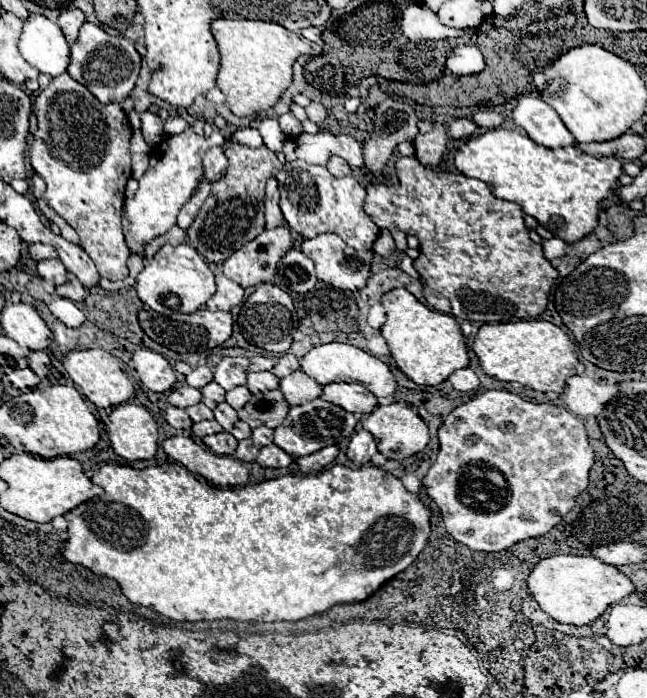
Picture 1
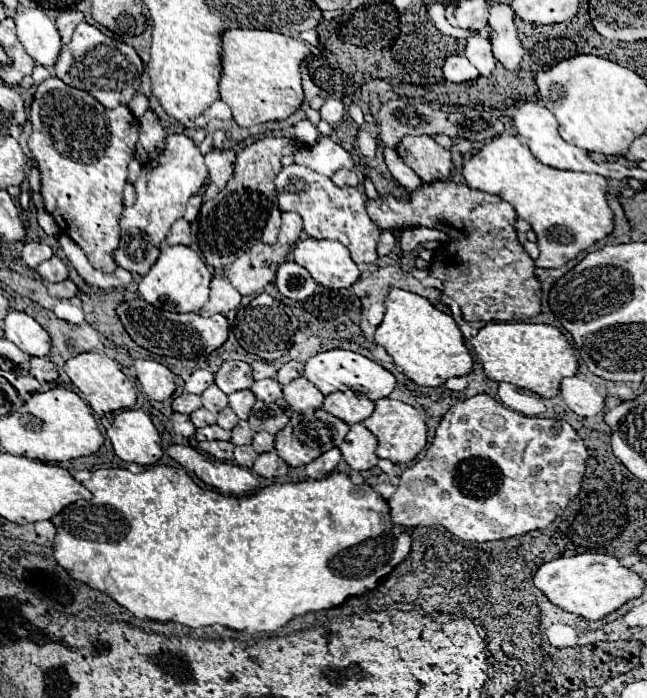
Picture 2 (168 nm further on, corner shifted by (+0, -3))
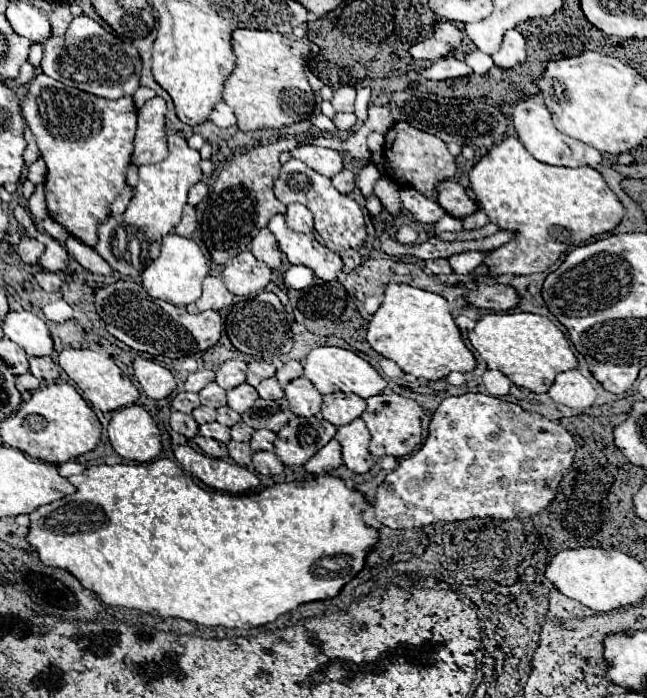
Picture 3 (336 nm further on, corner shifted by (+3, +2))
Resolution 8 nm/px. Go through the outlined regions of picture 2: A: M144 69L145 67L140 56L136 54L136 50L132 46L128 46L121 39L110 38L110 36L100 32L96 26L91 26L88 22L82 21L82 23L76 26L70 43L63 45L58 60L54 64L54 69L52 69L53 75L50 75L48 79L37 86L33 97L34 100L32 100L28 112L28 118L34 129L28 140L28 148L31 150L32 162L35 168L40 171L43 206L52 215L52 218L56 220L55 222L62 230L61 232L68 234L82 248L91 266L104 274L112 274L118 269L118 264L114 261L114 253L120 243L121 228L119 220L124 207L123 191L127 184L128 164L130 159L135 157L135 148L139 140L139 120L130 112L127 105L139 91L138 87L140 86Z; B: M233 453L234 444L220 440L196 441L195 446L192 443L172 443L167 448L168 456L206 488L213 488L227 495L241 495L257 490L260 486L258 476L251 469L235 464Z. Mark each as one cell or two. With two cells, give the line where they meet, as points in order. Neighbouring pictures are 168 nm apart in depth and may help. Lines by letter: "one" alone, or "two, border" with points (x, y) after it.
A: two, border (53, 75), (57, 75), (69, 85), (83, 89), (108, 108), (120, 103), (126, 105)
B: two, border (195, 445), (219, 460), (230, 460), (232, 462)

